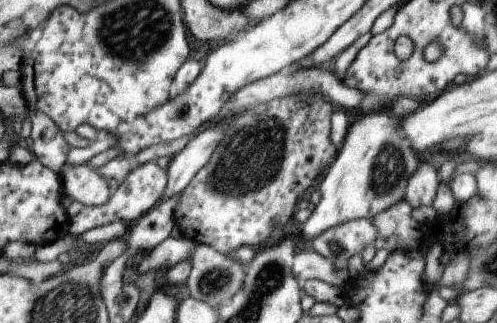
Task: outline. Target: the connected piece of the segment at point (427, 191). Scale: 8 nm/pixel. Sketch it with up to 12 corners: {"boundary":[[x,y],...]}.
{"boundary":[[418,161],[408,177],[404,200],[411,209],[430,206],[438,185],[437,171]]}

